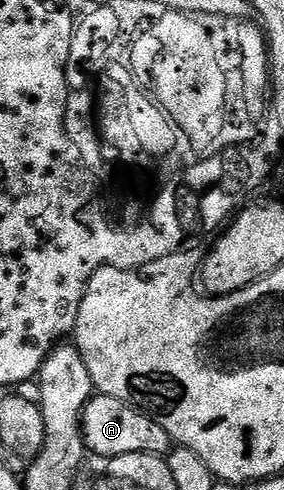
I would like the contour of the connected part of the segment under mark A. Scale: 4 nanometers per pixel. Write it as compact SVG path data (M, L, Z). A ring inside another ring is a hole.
M98 393L91 397L82 412L82 438L86 440L86 448L101 459L109 459L116 455L128 455L131 451L144 451L148 455L166 455L172 448L168 431L160 427L160 423L148 413L143 413L134 405L116 399L112 395Z

